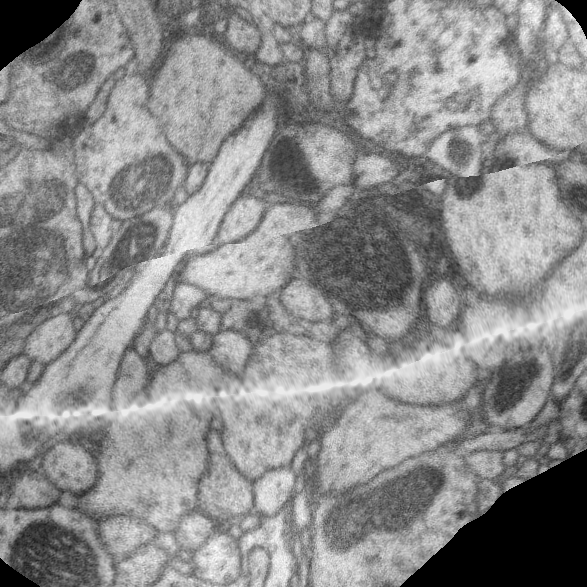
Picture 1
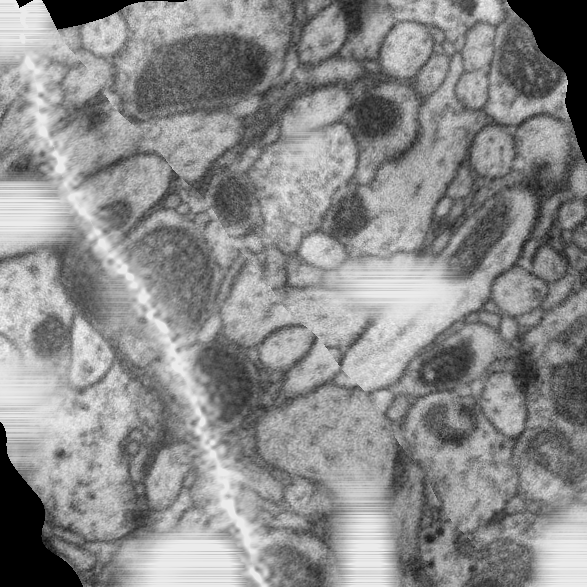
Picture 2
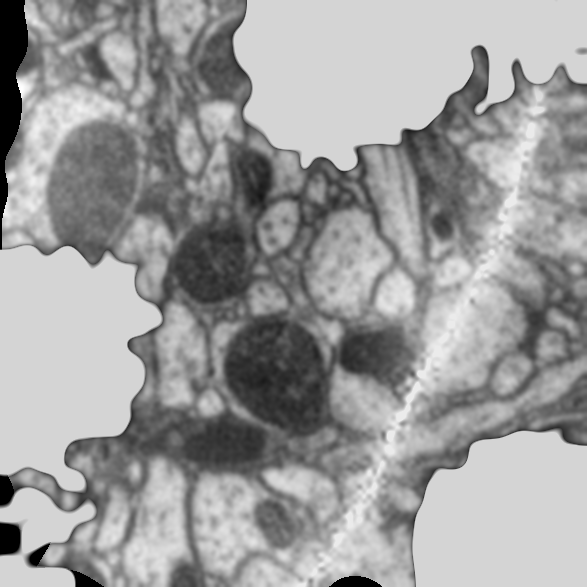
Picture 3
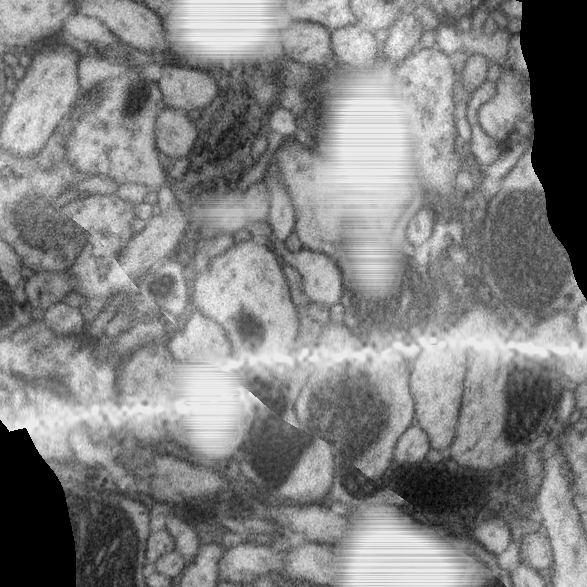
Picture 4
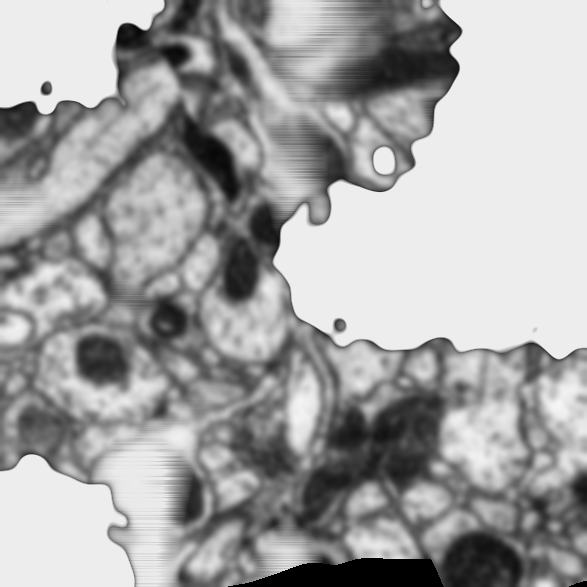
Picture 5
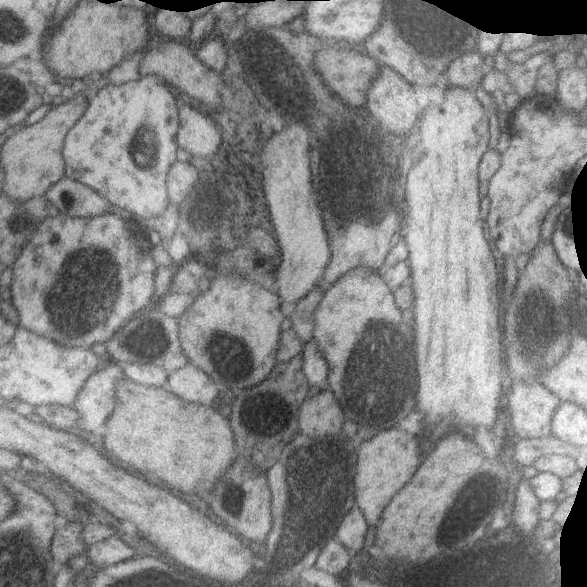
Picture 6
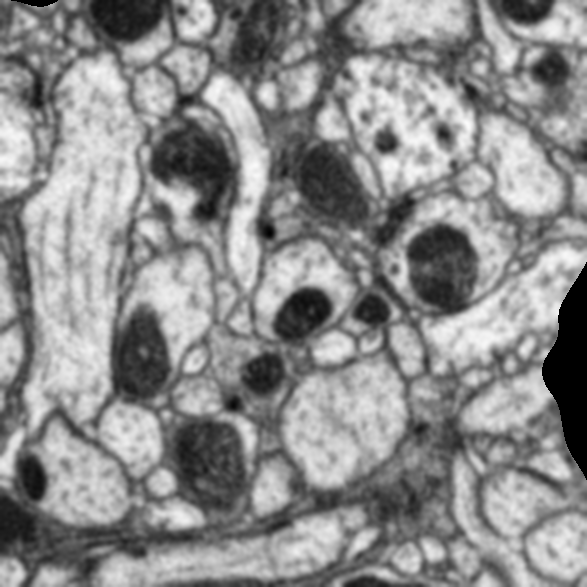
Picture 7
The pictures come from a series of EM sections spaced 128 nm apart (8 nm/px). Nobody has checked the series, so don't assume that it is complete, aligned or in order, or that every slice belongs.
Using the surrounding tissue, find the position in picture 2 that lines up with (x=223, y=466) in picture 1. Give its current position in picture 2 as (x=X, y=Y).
(x=373, y=142)

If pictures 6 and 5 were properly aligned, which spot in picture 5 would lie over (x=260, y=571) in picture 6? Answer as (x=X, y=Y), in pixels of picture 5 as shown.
(x=238, y=76)

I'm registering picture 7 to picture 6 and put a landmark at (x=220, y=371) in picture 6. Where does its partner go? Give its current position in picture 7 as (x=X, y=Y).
(x=300, y=334)

